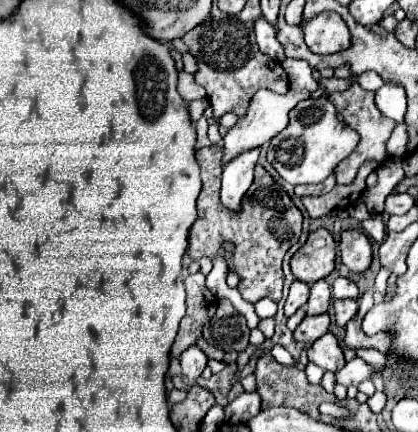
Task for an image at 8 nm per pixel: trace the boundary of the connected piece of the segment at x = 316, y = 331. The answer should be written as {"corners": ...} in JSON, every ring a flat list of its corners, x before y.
{"corners":[[329,314,319,316,305,316,303,322,295,330,295,340,303,344,313,344,329,330]]}

